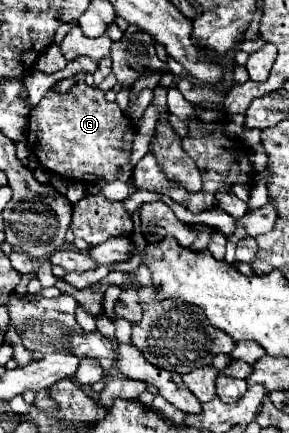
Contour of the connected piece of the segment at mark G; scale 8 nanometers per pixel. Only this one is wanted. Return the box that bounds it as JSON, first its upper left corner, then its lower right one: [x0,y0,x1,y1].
[28,73,134,181]

